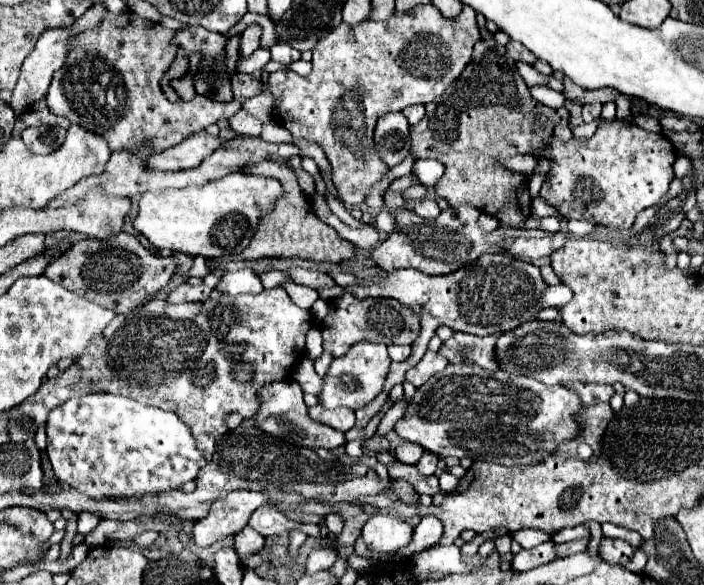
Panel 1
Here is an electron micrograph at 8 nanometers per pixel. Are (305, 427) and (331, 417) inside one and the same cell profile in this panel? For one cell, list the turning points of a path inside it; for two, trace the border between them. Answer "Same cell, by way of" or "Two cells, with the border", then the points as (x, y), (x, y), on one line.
Two cells, with the border (309, 409), (310, 417), (312, 417), (314, 421), (319, 421), (324, 425), (329, 425), (331, 428), (337, 429), (338, 431), (345, 433)

